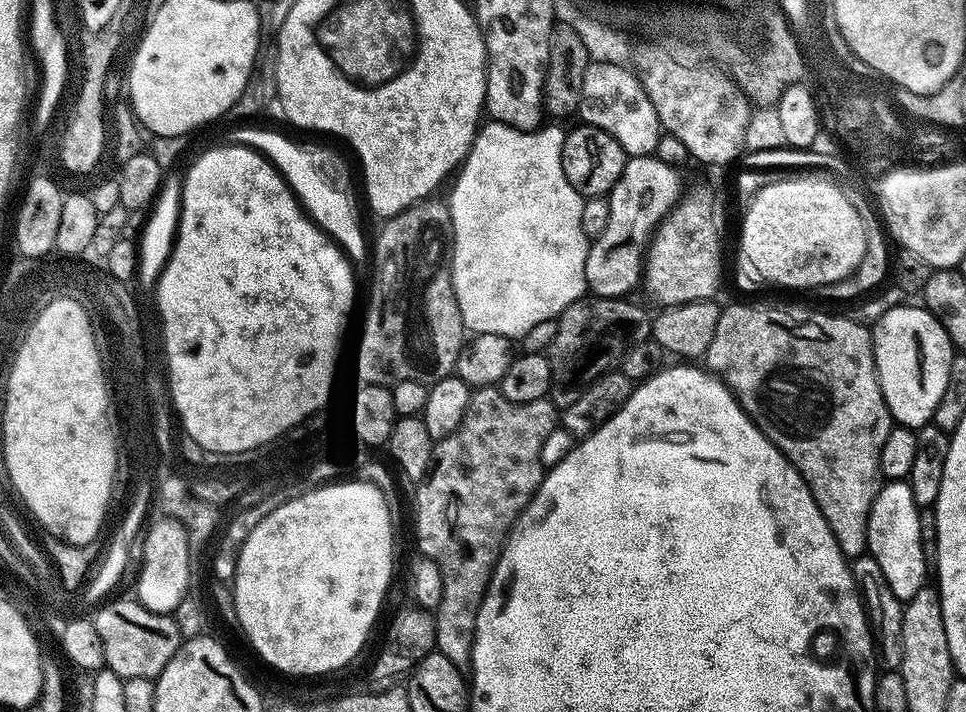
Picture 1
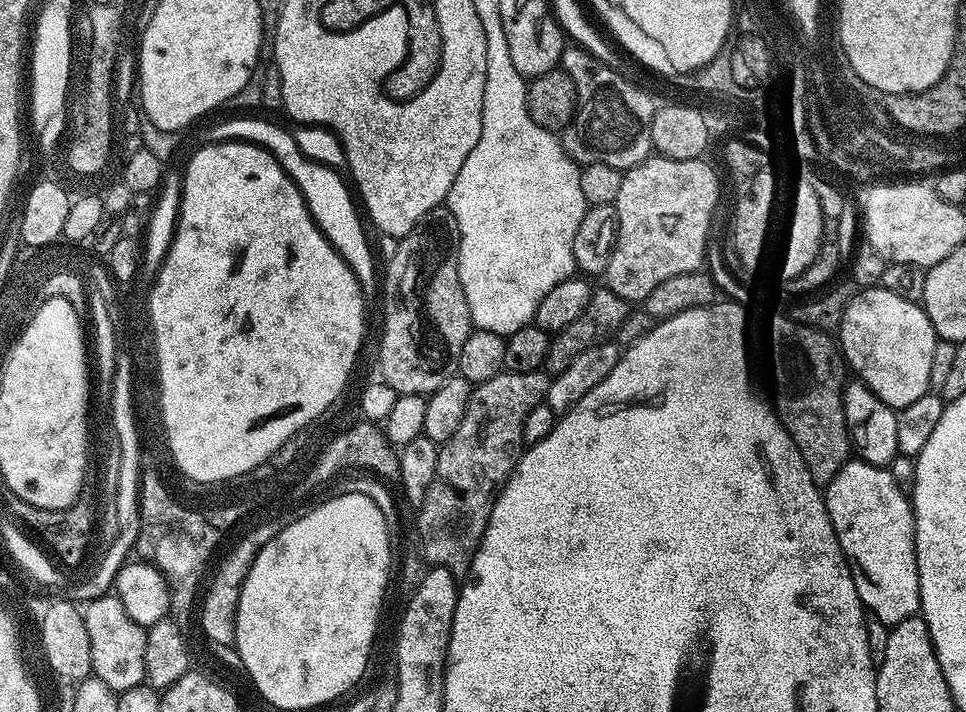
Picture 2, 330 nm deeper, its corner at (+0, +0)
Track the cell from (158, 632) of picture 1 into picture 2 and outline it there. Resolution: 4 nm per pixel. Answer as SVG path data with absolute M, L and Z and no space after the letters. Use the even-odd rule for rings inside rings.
M105 594L89 599L82 608L84 621L86 622L86 634L90 637L90 658L92 659L92 675L96 676L110 690L117 694L130 690L130 686L138 686L145 683L144 658L146 656L147 631L130 614L126 614L126 606L114 594Z

